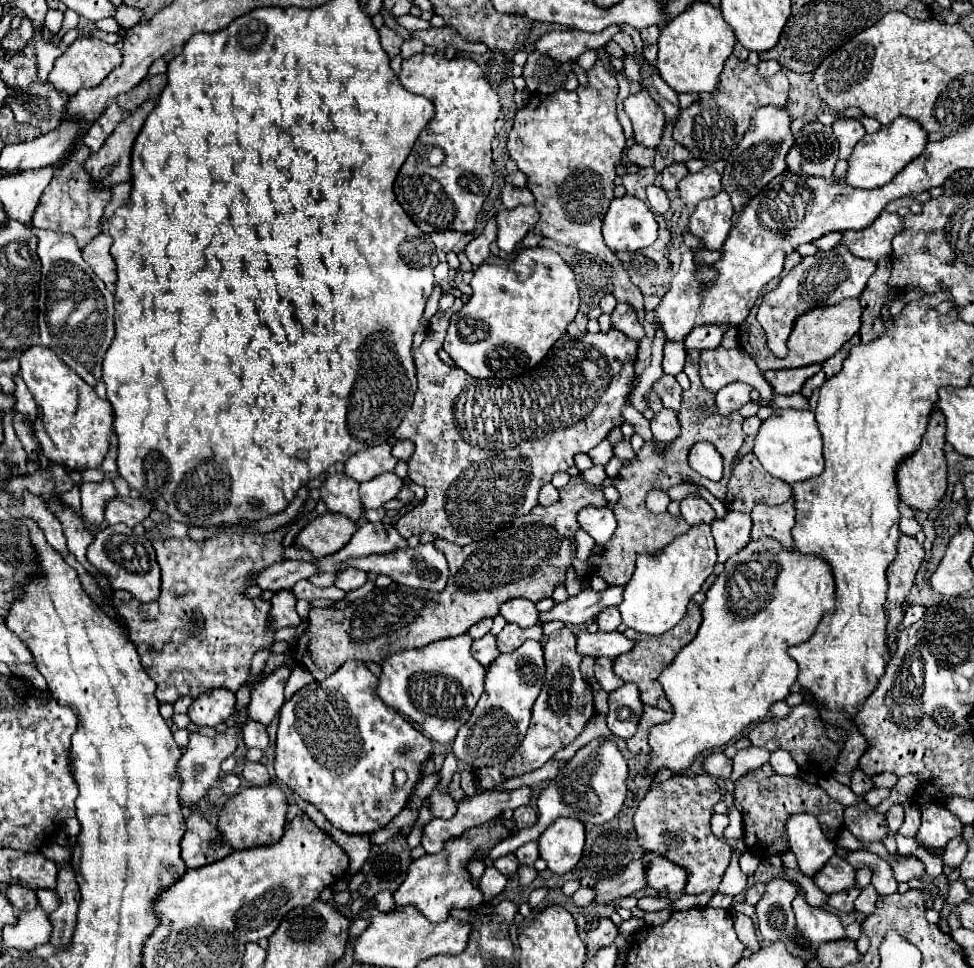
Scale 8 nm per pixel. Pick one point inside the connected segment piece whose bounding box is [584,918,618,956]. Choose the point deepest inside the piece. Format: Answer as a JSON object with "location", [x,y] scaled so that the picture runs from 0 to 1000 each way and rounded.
{"location":[621,965]}

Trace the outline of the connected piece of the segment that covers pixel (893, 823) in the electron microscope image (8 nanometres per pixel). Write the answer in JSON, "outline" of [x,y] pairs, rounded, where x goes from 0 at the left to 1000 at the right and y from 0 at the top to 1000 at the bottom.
{"outline":[[[919,831],[914,834],[910,841],[910,849],[916,857],[922,857],[928,848],[928,836],[926,831]]]}

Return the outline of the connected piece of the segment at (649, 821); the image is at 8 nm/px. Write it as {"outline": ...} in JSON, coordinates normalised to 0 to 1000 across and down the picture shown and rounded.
{"outline":[[[727,800],[719,802],[690,802],[674,810],[657,829],[651,841],[651,857],[657,876],[665,882],[674,882],[700,895],[706,903],[704,924],[721,924],[737,919],[743,901],[749,890],[749,874],[737,868],[729,857],[729,845],[733,831],[739,826],[739,814],[735,804]]]}

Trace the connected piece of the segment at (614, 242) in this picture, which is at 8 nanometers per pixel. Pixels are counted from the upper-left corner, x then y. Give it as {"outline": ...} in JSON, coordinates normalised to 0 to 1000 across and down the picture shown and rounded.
{"outline":[[[643,200],[628,207],[620,223],[618,242],[626,258],[653,260],[676,246],[676,231],[659,207]]]}

